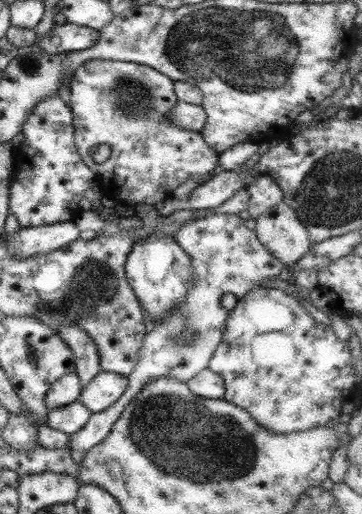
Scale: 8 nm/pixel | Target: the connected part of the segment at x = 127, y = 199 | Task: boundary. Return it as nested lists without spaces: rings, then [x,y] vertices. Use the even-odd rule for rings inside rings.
[[[92,59],[81,62],[72,71],[69,80],[74,144],[81,161],[94,173],[100,192],[111,198],[116,205],[134,204],[139,211],[145,206],[154,207],[166,199],[165,192],[172,192],[187,179],[198,180],[215,171],[218,153],[213,151],[200,132],[181,129],[168,122],[169,112],[177,103],[173,81],[146,65],[126,61]],[[93,145],[109,145],[109,156],[102,163],[91,160],[89,149]]]

